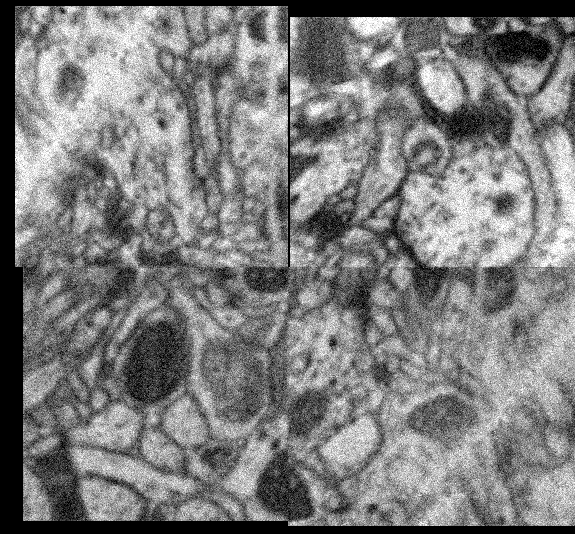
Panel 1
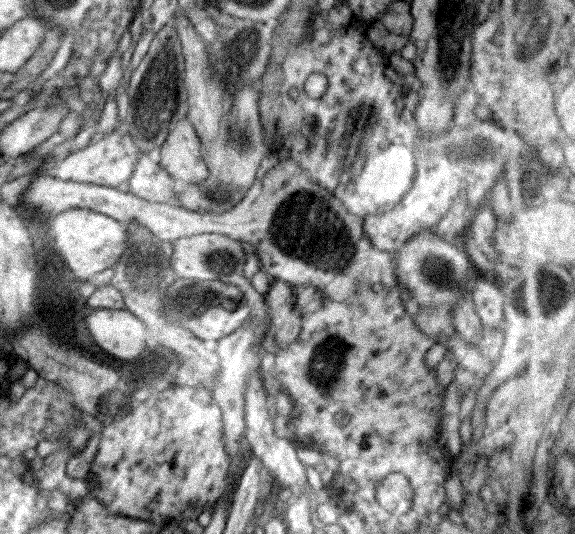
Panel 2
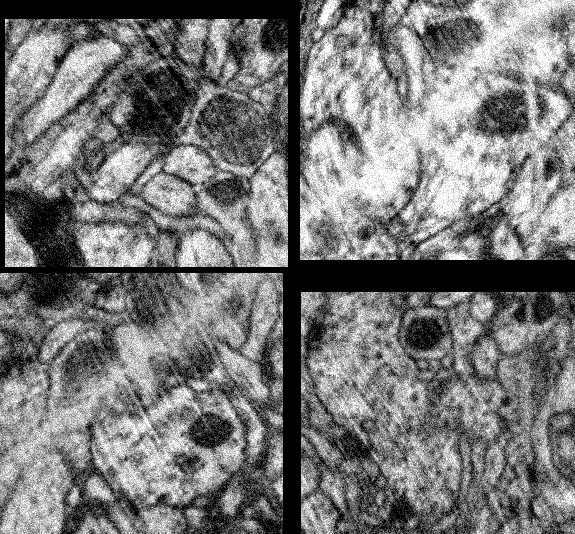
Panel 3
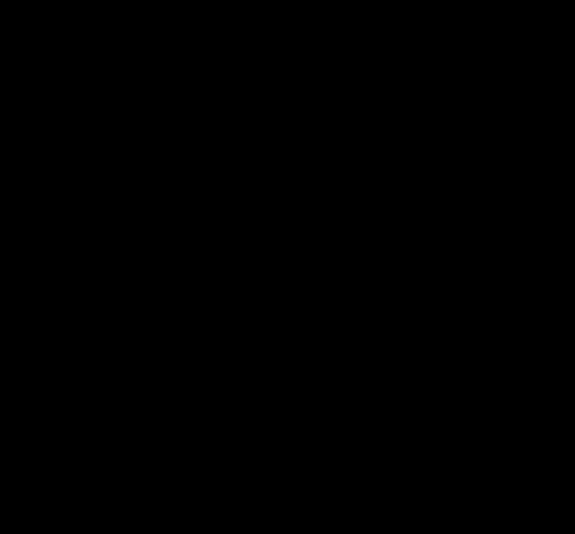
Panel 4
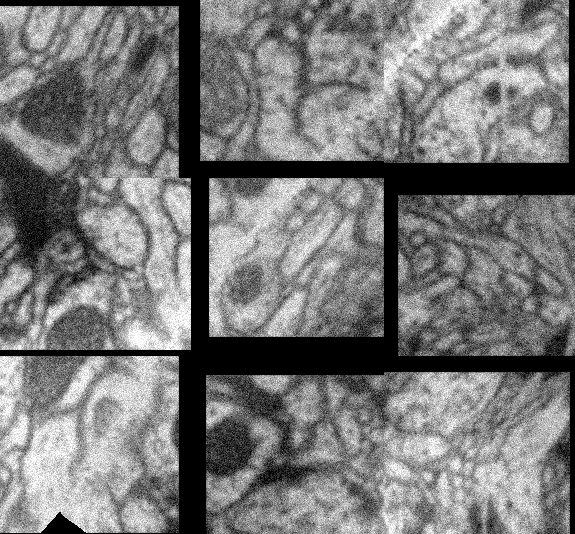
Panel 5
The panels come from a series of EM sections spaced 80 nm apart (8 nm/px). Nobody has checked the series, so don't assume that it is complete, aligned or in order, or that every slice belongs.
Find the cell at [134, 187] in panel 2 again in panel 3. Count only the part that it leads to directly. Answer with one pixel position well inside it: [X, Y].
[166, 191]

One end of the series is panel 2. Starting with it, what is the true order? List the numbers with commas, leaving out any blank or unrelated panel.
2, 1, 3, 5

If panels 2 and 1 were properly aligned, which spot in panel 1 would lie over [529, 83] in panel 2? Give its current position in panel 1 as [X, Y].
[495, 346]

